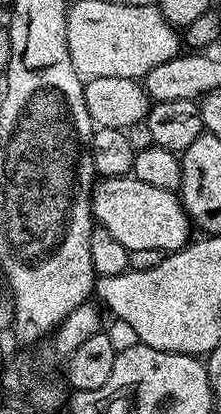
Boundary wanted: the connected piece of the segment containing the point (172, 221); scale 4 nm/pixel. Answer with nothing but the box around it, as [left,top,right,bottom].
[91,177,191,253]

